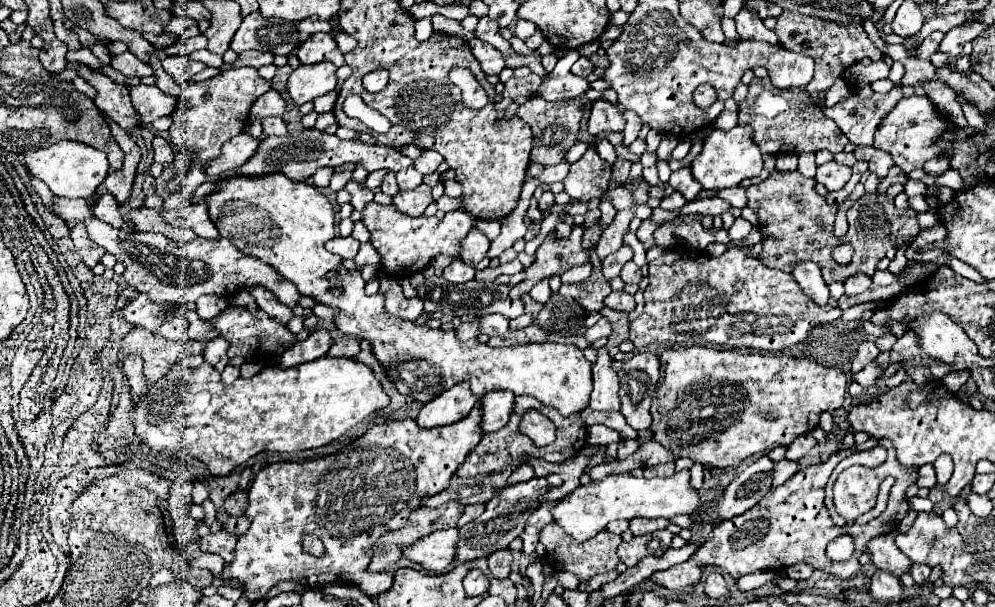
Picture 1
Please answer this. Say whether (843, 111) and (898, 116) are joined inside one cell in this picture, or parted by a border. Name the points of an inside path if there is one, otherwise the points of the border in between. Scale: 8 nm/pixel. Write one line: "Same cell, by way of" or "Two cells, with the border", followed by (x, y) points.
Two cells, with the border (873, 145), (874, 134), (876, 133), (876, 130), (878, 130), (878, 128), (880, 127), (881, 119), (890, 110), (892, 110), (892, 108), (903, 97)

